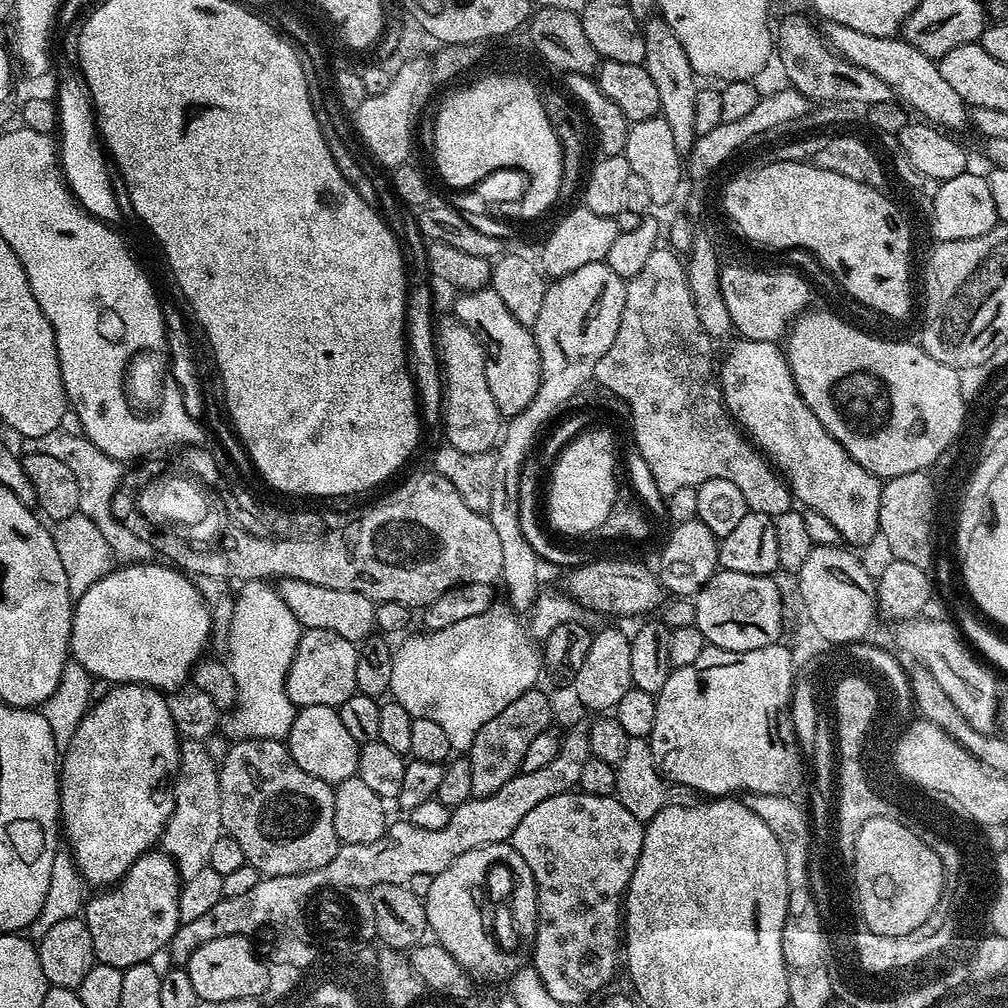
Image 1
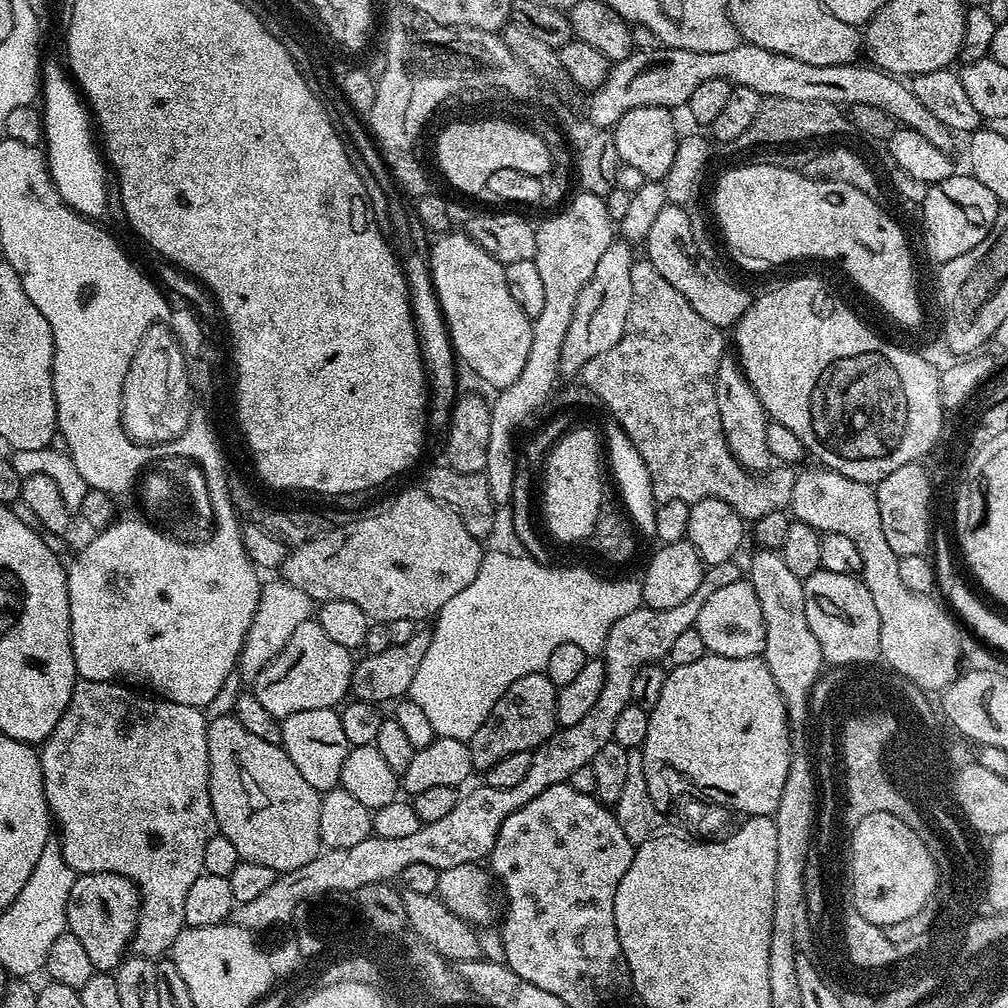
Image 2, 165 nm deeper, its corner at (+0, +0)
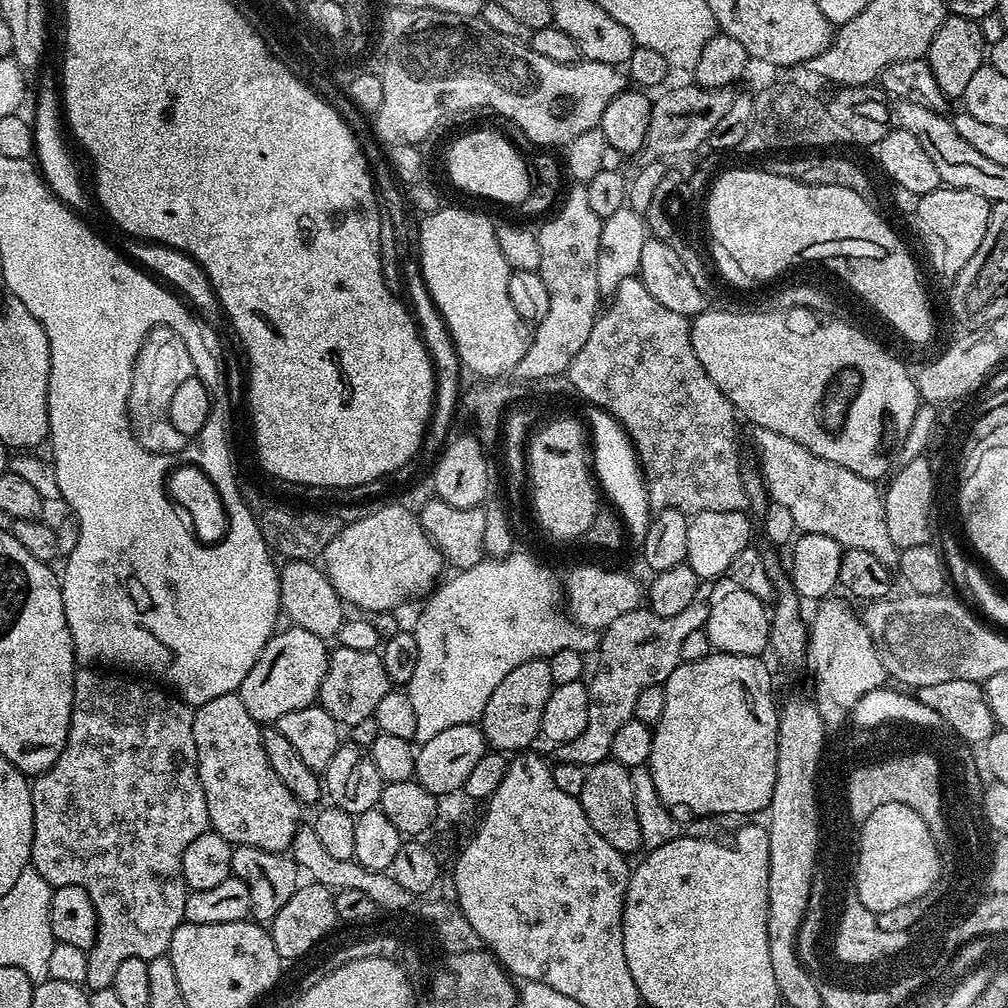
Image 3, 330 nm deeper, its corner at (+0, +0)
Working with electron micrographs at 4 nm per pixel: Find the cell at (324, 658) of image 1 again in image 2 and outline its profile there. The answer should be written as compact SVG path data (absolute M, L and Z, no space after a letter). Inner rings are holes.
M310 618L290 634L290 642L286 642L280 653L255 676L254 691L258 702L277 718L298 710L336 708L349 695L352 686L352 656L349 648L338 646L338 642L322 630L320 623Z

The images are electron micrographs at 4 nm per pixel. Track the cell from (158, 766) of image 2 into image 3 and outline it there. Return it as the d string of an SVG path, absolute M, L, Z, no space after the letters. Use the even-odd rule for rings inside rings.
M92 666L77 667L76 675L72 677L72 713L66 746L58 762L54 762L50 770L46 770L31 781L34 806L31 867L36 868L38 874L42 874L42 878L46 878L46 882L52 885L53 889L62 886L87 888L94 902L97 923L96 944L87 949L88 961L86 962L86 985L92 992L112 987L114 974L118 966L126 962L126 958L142 958L150 961L167 953L174 930L178 930L178 926L185 923L186 898L190 891L182 874L182 854L186 854L186 846L190 846L190 842L194 842L198 834L207 832L210 828L206 794L202 794L202 782L198 774L198 750L194 746L193 705L185 704L179 696L169 694L159 687L149 686L147 683L135 684L134 681L123 680L120 676L107 676L104 672L107 671L97 670Z

